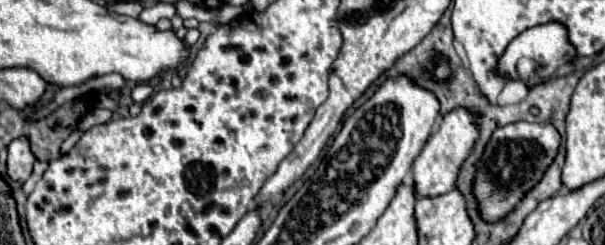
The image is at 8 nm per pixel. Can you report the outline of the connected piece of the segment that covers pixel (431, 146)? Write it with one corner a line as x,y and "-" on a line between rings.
454,108
452,112
448,112
440,118
438,130
428,138
428,142
424,144
422,152
418,154
418,158
414,160
414,166
412,166
412,180
414,180
414,188
416,188
418,196
438,196
438,194
446,194
454,188
460,166
470,156
474,142
478,140
478,134
480,134
478,118
480,118
480,114
476,114
468,108

